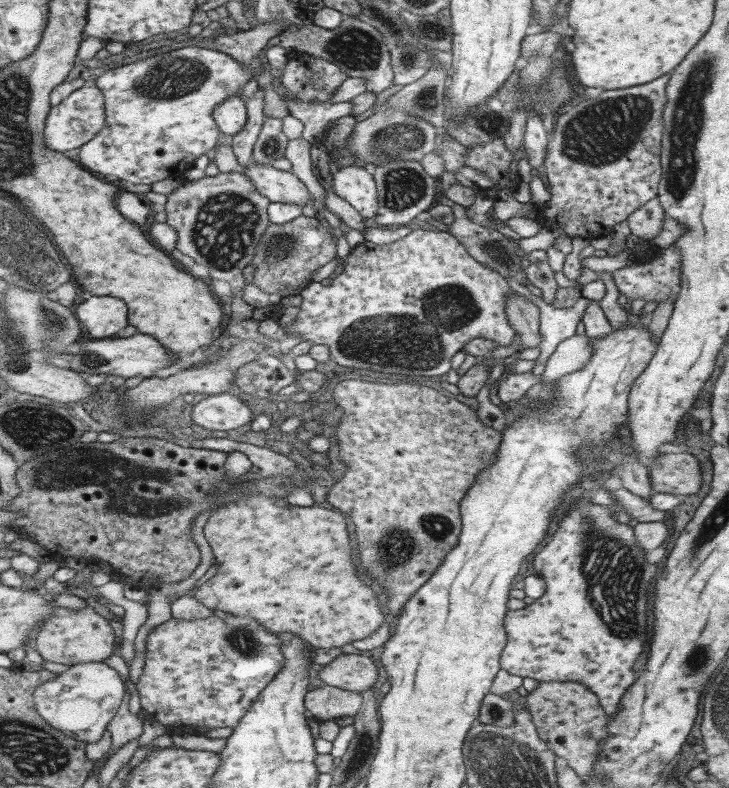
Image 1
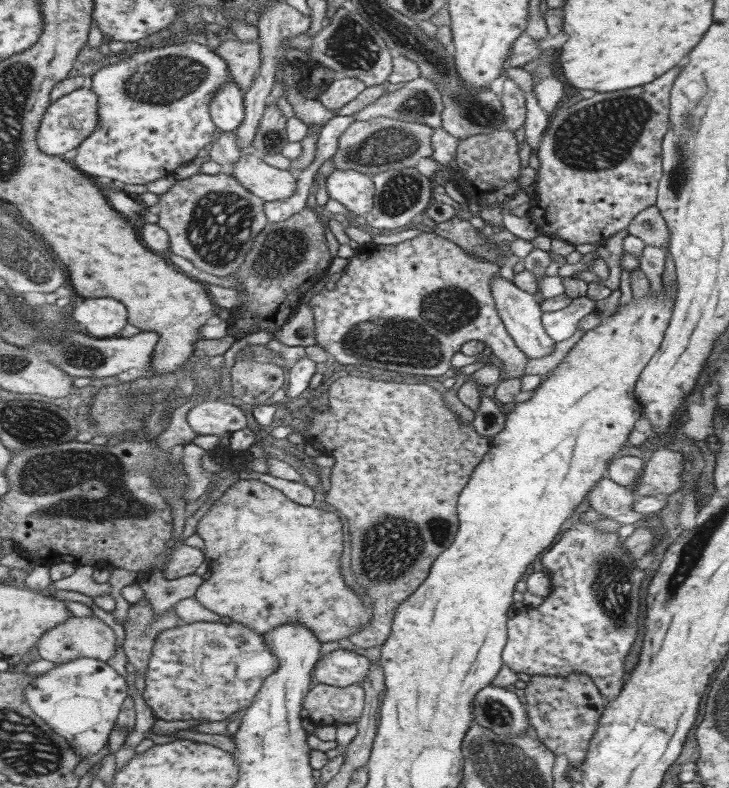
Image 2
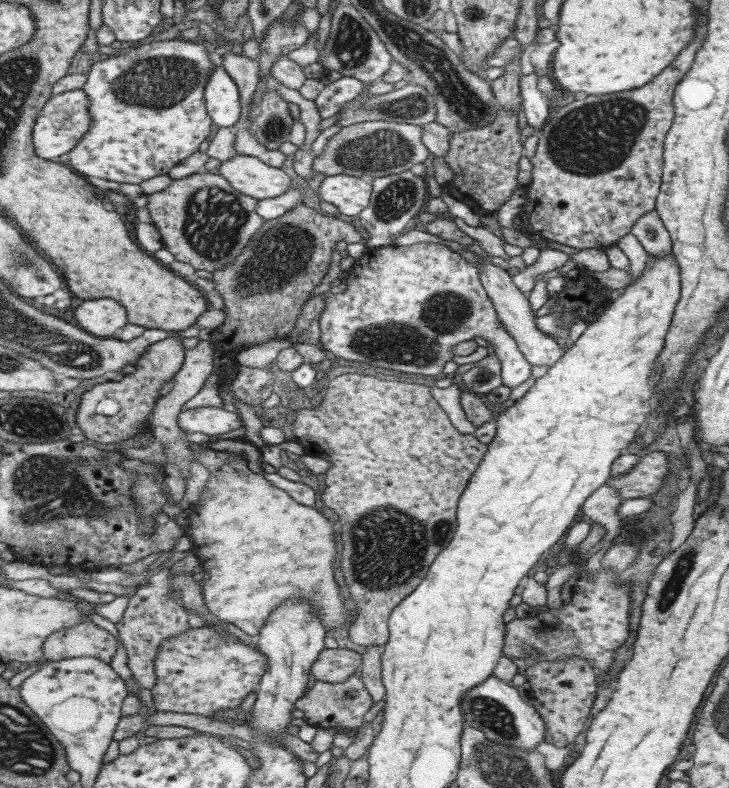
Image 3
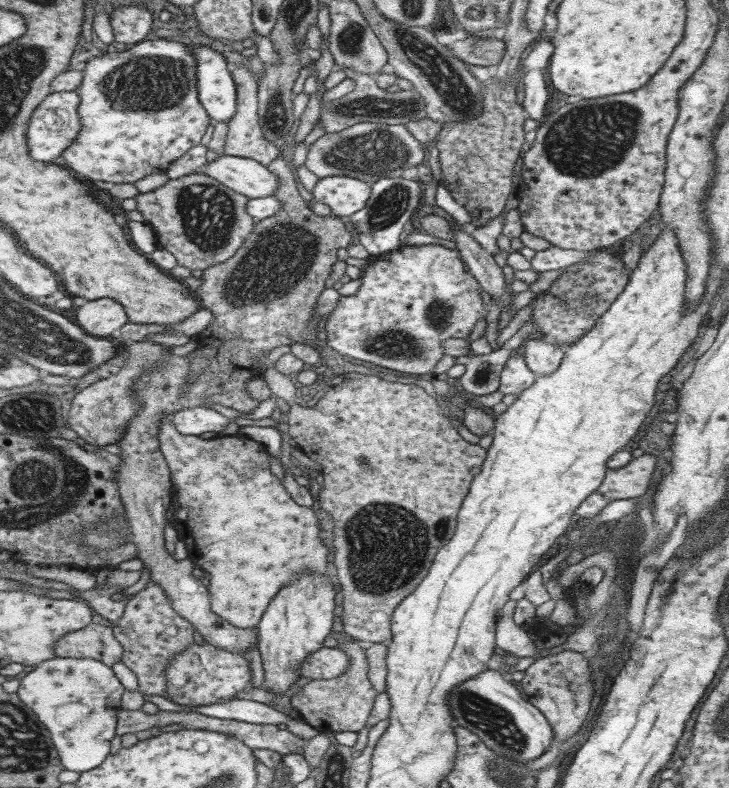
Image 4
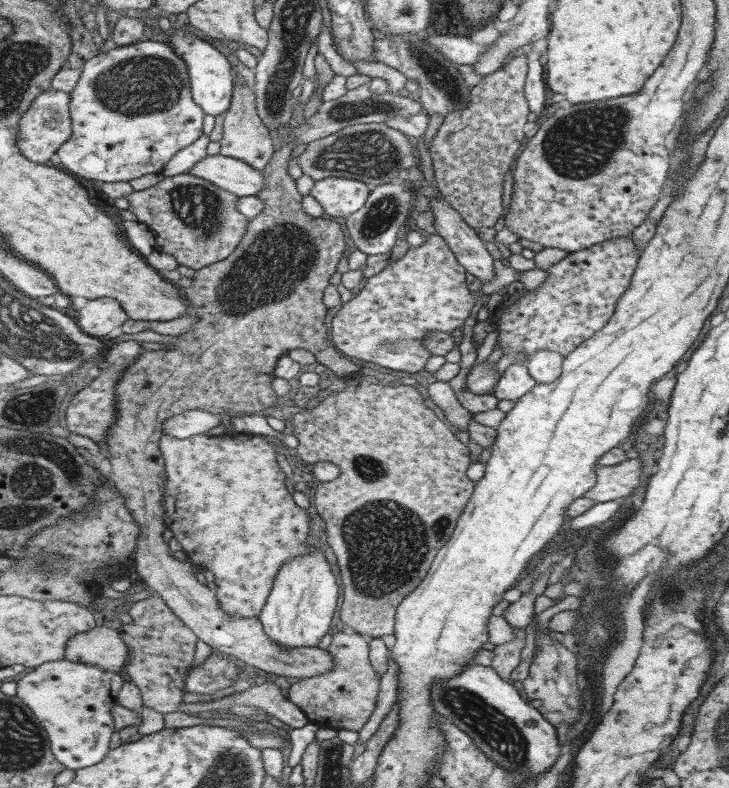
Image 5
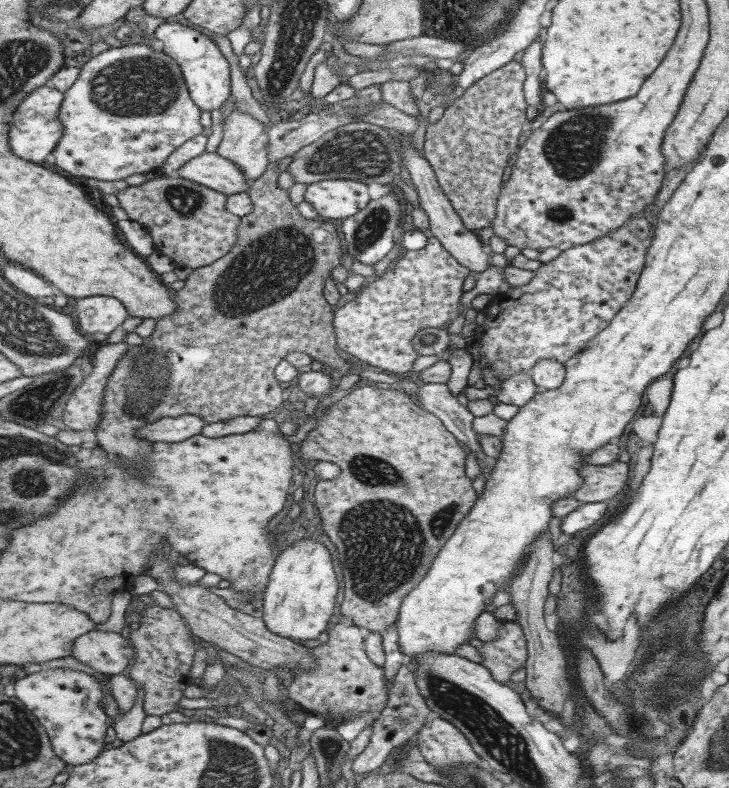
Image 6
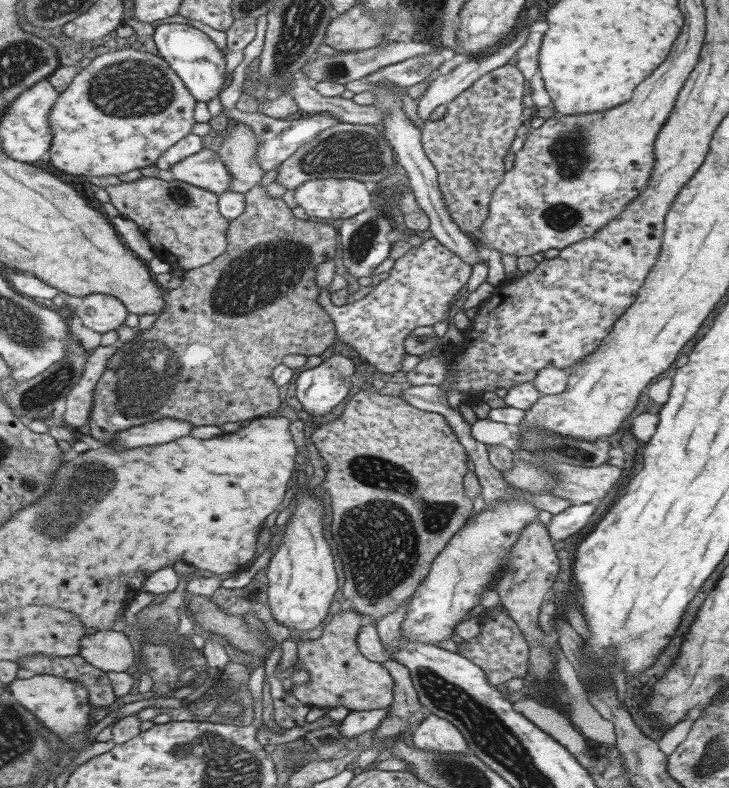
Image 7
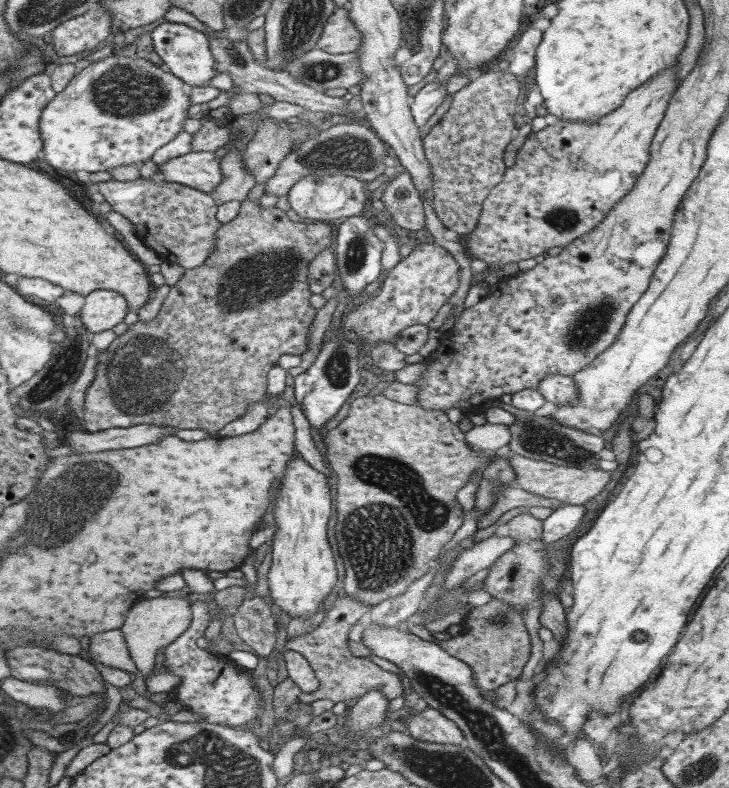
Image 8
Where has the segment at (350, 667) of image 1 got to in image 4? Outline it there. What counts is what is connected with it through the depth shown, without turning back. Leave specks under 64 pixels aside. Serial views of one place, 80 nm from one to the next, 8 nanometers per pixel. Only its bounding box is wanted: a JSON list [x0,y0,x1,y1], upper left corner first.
[298,646,349,679]

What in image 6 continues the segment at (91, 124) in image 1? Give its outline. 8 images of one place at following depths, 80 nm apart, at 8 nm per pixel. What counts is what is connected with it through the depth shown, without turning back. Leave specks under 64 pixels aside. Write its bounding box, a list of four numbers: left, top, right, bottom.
[9,84,64,163]

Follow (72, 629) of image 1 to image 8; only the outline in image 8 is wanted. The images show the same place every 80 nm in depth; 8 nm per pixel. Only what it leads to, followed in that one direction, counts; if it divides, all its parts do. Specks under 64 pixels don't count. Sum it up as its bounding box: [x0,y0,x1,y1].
[89,630,136,672]

